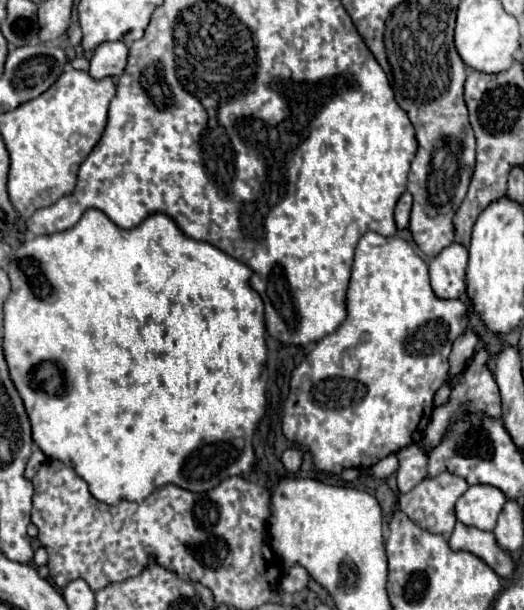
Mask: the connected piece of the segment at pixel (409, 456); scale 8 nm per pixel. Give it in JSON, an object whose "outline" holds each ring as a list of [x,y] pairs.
{"outline":[[[408,445],[408,449],[400,449],[398,459],[398,489],[400,493],[408,493],[416,483],[420,483],[428,475],[428,457],[416,445]]]}

